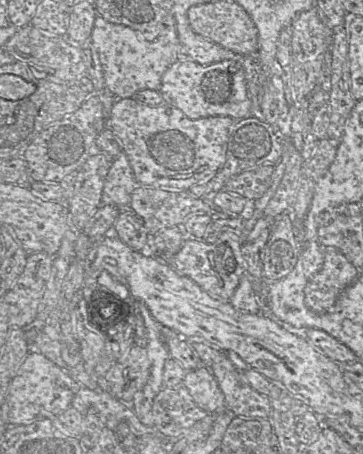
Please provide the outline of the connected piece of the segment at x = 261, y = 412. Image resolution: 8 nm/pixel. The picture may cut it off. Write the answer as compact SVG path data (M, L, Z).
M203 342L191 344L203 365L217 379L228 411L237 417L269 418L271 403L268 396L250 386L244 377L244 371L234 366L226 352Z

